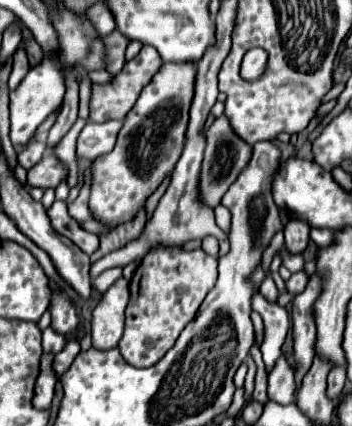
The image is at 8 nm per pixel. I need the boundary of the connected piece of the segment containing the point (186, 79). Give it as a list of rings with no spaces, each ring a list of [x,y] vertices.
[[[165,63],[151,79],[151,83],[143,89],[141,97],[125,117],[115,149],[103,157],[97,157],[91,165],[93,187],[89,197],[89,209],[97,221],[115,227],[133,219],[137,209],[145,205],[147,197],[159,187],[163,177],[173,171],[185,145],[193,83],[195,65]]]

